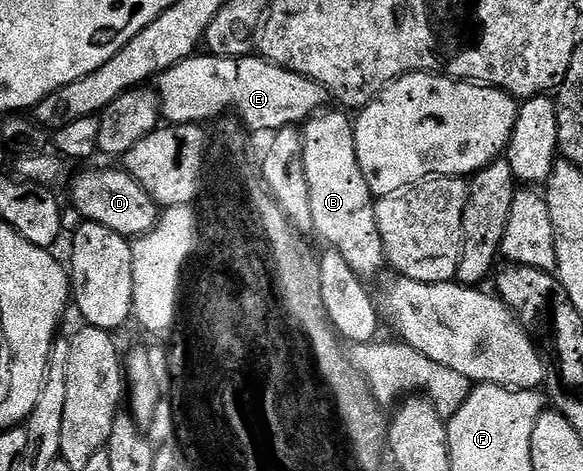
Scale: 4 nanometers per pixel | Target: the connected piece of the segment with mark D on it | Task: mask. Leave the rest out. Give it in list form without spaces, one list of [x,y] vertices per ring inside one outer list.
[[[123,169],[82,172],[72,183],[70,203],[84,221],[106,225],[106,229],[114,229],[114,233],[125,237],[141,236],[155,229],[162,214],[150,193],[146,193],[146,189],[142,189],[142,185],[138,185],[138,181],[134,181],[134,177],[130,177]]]

